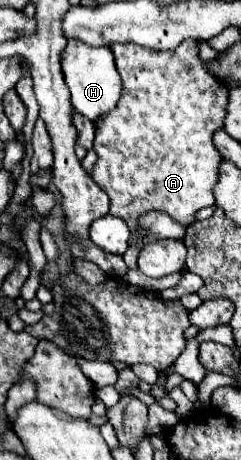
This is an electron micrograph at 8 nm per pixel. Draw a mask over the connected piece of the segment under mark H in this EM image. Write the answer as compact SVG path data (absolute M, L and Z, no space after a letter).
M67 42L67 50L63 54L63 74L71 92L71 106L75 112L83 114L91 122L97 122L103 114L117 108L123 84L115 70L113 54L109 48L91 48L83 42Z

